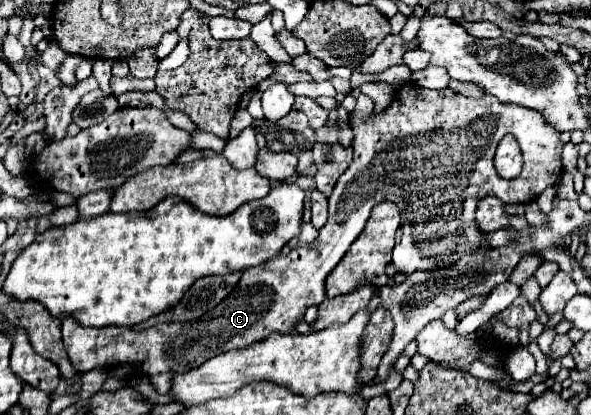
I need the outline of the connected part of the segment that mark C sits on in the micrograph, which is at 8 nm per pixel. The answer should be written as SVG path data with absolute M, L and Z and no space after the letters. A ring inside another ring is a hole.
M405 83L405 87L397 91L393 103L381 113L373 113L371 99L367 95L359 95L357 109L355 113L351 113L349 123L355 133L355 157L351 167L339 177L333 195L329 197L329 221L319 231L319 237L313 241L313 245L293 249L289 255L277 255L275 259L255 269L247 269L241 275L237 289L233 289L233 293L211 311L211 319L203 319L197 323L159 323L145 331L135 331L131 327L95 329L83 327L71 317L65 319L63 343L73 367L79 373L87 373L97 367L107 369L119 365L139 365L141 373L149 377L155 391L165 395L171 389L173 373L185 373L205 363L209 357L215 357L217 353L249 347L253 345L253 341L263 341L271 333L293 333L295 321L305 315L305 309L309 305L319 305L325 299L325 279L343 259L357 235L363 231L373 209L373 199L391 199L401 209L401 227L393 249L393 265L397 267L397 271L411 275L413 271L435 271L441 267L449 267L461 255L485 251L485 247L477 247L477 243L483 239L483 233L475 225L475 207L483 197L493 195L505 203L527 203L539 197L547 187L555 185L563 173L563 143L559 139L559 133L551 125L545 125L543 115L539 111L517 105L501 105L493 95L471 99L451 91L449 87L441 91L431 91L421 89L413 83ZM509 133L517 139L523 155L523 169L515 179L499 177L493 165L495 149L499 141Z

